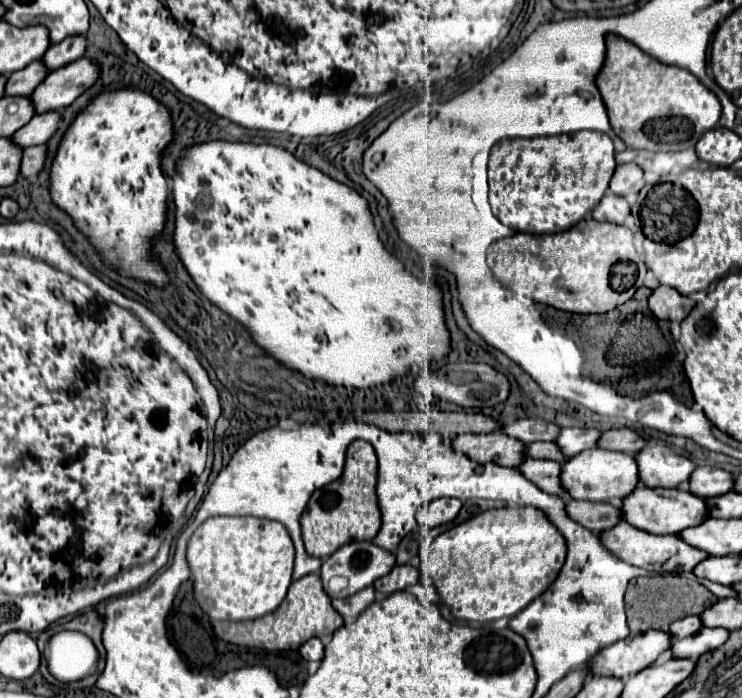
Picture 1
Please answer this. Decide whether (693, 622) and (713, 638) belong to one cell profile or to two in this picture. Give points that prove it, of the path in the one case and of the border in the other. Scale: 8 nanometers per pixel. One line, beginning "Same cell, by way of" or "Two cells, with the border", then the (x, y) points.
Two cells, with the border (672, 640), (684, 639), (685, 637), (695, 635), (695, 633), (698, 633), (702, 629), (702, 627)

